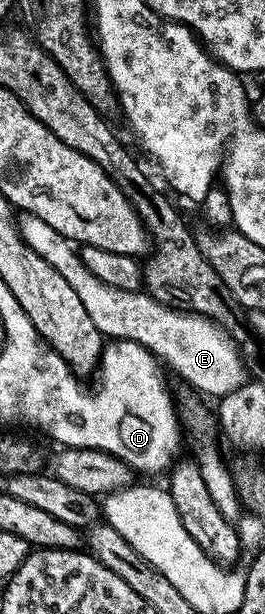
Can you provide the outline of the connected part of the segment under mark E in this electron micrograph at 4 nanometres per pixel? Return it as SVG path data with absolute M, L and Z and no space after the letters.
M22 213L16 221L18 234L24 239L40 259L47 261L52 268L60 271L68 279L68 287L76 291L88 319L96 323L103 338L114 341L135 341L153 353L167 370L175 369L191 390L207 398L221 399L236 391L247 380L248 374L242 364L240 350L234 341L209 317L198 317L195 313L184 313L168 305L161 305L156 298L145 291L132 293L123 289L108 287L88 267L84 267L82 254L60 231L48 227L44 219L31 213Z

